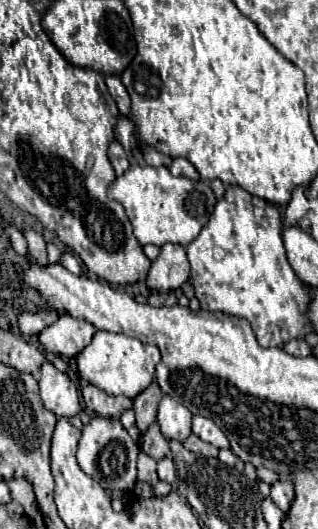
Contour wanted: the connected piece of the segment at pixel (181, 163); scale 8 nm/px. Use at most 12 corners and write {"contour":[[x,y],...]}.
{"contour":[[174,158],[170,172],[200,180],[198,170],[186,158]]}

